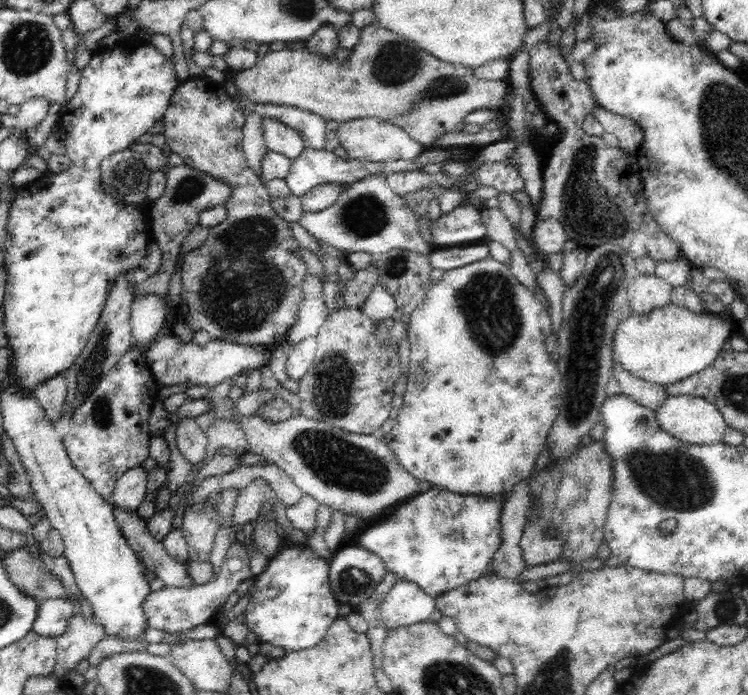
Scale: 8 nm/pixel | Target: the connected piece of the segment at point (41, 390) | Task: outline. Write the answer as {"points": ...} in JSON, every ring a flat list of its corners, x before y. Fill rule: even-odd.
{"points":[[58,374,58,376,54,376,54,378,39,384,33,390,33,393,46,411,46,416,52,422,58,422,65,408,67,379,63,375]]}

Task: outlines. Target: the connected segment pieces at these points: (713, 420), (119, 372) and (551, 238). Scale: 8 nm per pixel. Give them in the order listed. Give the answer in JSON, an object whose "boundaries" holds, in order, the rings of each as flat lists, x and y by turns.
{"boundaries":[[[690,394,670,395,661,402,655,413,660,428,684,444,707,444,710,446,710,444,723,442,724,430,727,427,723,414,706,398]],[[130,348,72,412,63,445,76,470,106,500,111,498,120,475,134,466,141,466,149,456,152,438,149,418,159,386,148,367,145,353]],[[537,219,533,235,536,249,544,256,562,253,564,244,568,240,564,226,558,219]]]}

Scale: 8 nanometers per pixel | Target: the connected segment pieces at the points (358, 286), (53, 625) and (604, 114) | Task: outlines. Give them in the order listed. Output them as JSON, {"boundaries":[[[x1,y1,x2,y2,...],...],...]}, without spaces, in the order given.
{"boundaries":[[[374,263,356,272,356,276,349,280,346,288,342,290,345,308,361,309,378,283,378,278,380,278,379,271]],[[50,598,38,601,38,610,32,631,40,636,60,636,68,626,68,621,75,615,74,605,63,598]],[[599,106,591,111,606,132,617,136,619,146,626,151,634,152,643,143,643,130,631,118,618,116]]]}

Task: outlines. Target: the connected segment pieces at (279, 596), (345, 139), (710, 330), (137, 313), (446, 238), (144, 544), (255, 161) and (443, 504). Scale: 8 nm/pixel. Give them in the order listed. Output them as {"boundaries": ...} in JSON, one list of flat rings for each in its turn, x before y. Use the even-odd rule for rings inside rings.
{"boundaries":[[[282,540,277,554,251,583,249,603,243,614,245,622,260,638,283,648,299,651,312,648,326,636,326,631,338,619,339,602,329,585,329,562,316,557,307,545,289,544]],[[356,118,340,123,337,129,339,144,354,160,367,160,368,162,390,162,392,160,414,160,424,146,412,140,410,134,391,122,379,118]],[[674,304,652,310,648,314,631,314,623,318,614,334,613,361,636,379,657,385,671,385,708,369,722,352,732,334,731,318,695,313]],[[142,294,134,298,131,308,133,338,148,346,157,340,158,332,167,324,163,298,156,294]],[[472,205,458,206,442,213,432,222,432,239,437,248,478,245,487,241,481,209]],[[113,508,114,520,120,525,121,532,128,538,128,544,135,550,136,556,156,577,164,581,165,586,174,588,192,588,196,586,184,562,176,561,166,549,164,543,156,540,148,531,147,521,142,520,137,511,128,512]],[[248,110,248,112,244,112,244,114,245,114,245,123,242,127,243,151,244,151,244,153,246,153,246,158,248,159,248,164,250,165,250,167,252,167,252,170,256,173,256,175,258,175,258,177,260,177,260,180,262,180,262,182,266,182,266,180,263,180,263,178,261,178,261,160,262,160,262,157,269,150,268,150,267,144,265,143,264,133,262,130,262,118,260,118,260,116,258,116,257,114,254,114,253,110]],[[430,486,427,491,422,491,421,493,418,492,418,494,410,497,406,502,400,504,400,506,396,506,392,512,383,514,376,521,363,525,361,530,358,530,358,533,356,533,354,537,350,538,349,543,363,546,366,550,377,554,383,560,385,570,393,572,399,579,413,582,430,596,440,596,440,594,446,594,449,590,452,590,457,586,462,586,463,584,473,580,478,580,478,578,488,574,487,568,489,565,492,566,492,558,494,554,496,554,501,543,500,513,502,513,502,506,504,506,504,502,506,502,506,496,502,494,496,494,496,496,488,496,488,498,484,498,479,494,456,494,454,492,450,492,448,489]]]}

